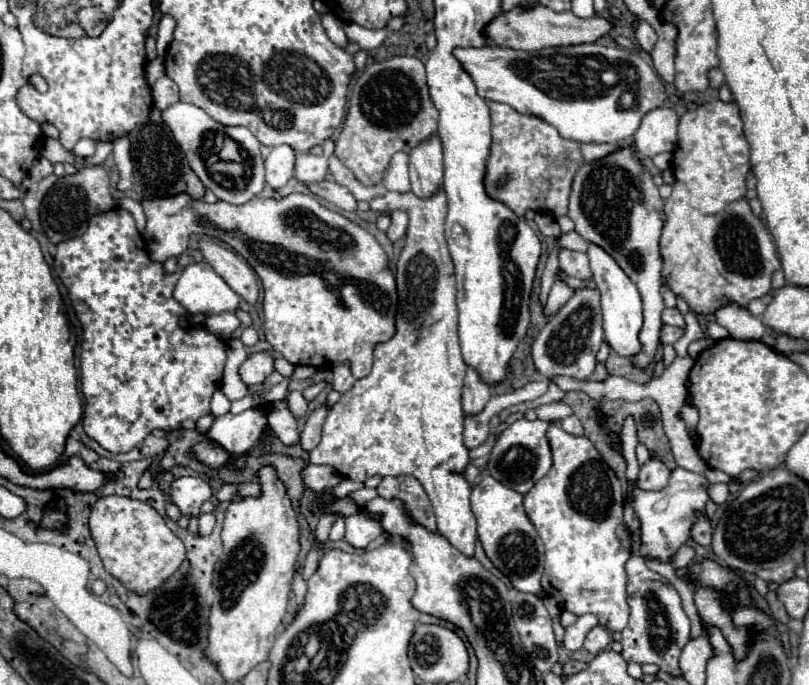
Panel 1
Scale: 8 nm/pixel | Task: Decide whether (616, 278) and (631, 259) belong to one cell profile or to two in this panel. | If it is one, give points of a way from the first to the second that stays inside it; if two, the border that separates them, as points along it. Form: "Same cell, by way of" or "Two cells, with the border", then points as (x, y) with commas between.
Two cells, with the border (590, 243), (596, 244), (605, 250), (621, 267), (621, 270), (625, 271), (625, 274), (633, 281), (633, 284), (637, 286), (643, 303), (643, 326)

